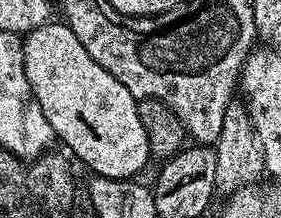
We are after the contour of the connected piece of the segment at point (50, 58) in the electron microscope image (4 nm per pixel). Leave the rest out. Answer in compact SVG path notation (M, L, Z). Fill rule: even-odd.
M48 22L37 26L22 37L23 61L25 62L25 78L29 78L29 86L45 114L49 118L49 126L53 126L56 137L67 143L66 151L72 157L83 160L83 164L96 176L104 176L113 180L130 180L138 177L138 172L152 159L149 150L149 138L145 138L145 126L141 126L141 114L137 98L105 66L93 62L89 50L81 46L81 38L73 34L73 30L65 22Z

